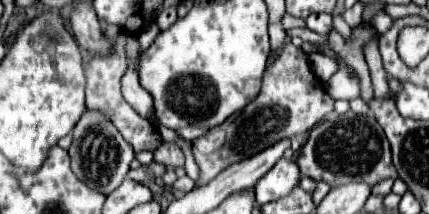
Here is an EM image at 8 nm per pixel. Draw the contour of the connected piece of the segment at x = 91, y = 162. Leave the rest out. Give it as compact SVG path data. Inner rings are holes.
M86 110L84 116L78 120L78 124L72 130L72 144L68 148L70 160L72 160L72 172L90 188L96 192L102 192L108 196L112 190L120 186L120 182L126 178L126 172L130 170L130 162L134 160L134 148L122 138L118 130L114 130L114 124L102 116L102 112L90 112Z

